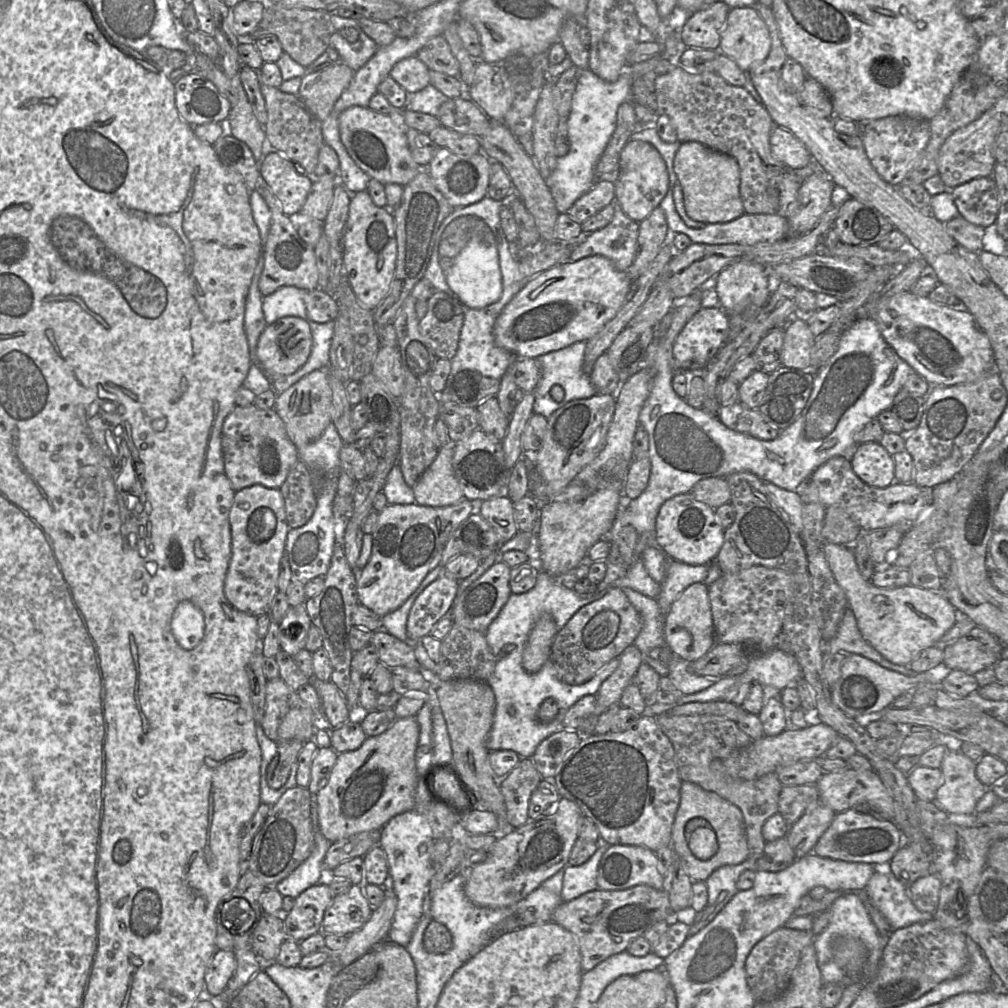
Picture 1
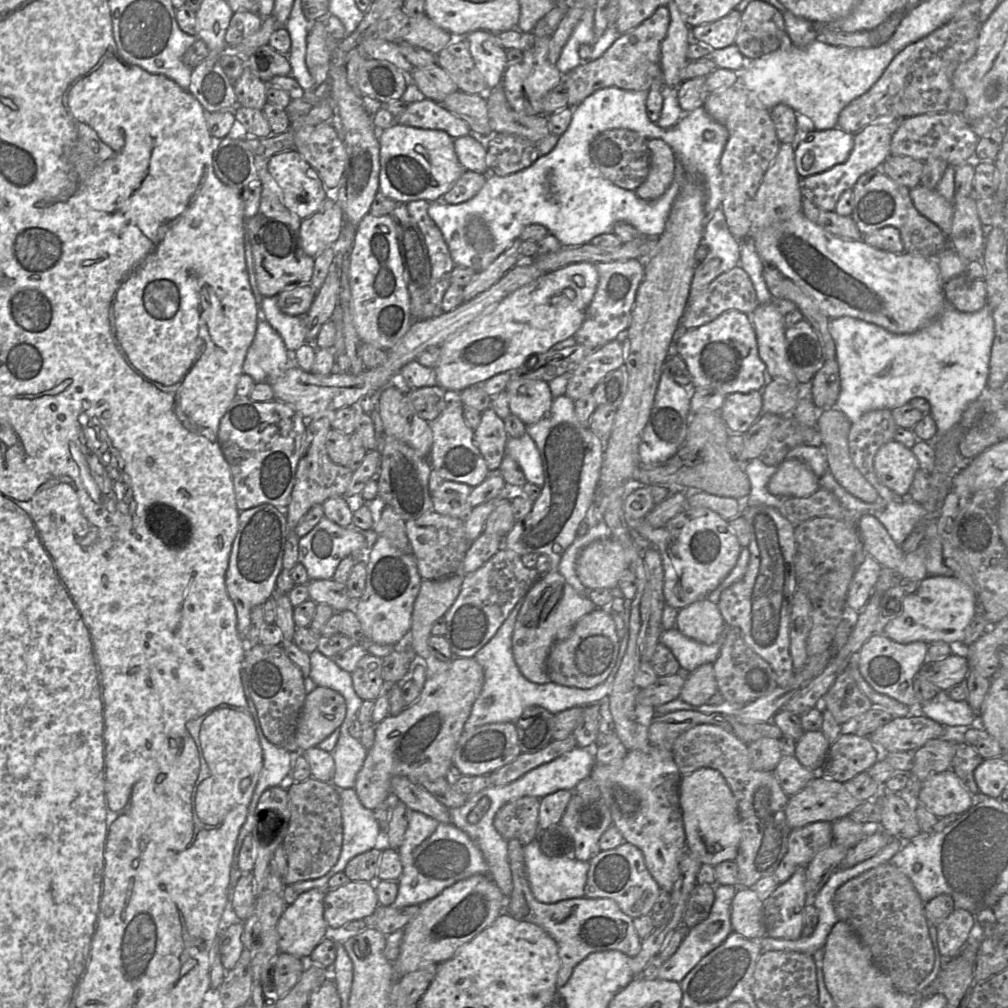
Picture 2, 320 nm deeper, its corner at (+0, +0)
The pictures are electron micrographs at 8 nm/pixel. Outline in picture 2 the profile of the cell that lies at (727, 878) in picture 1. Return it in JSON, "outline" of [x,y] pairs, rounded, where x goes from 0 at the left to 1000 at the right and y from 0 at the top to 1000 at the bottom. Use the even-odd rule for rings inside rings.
{"outline":[[[709,877],[707,880],[709,889],[703,909],[681,925],[672,943],[656,957],[653,963],[653,971],[675,975],[697,949],[715,938],[727,924],[725,900],[733,879]]]}

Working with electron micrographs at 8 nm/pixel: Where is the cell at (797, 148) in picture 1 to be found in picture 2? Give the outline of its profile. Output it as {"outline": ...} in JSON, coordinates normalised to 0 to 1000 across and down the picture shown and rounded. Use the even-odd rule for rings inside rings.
{"outline":[[[832,126],[805,128],[794,137],[788,148],[788,159],[793,177],[817,171],[836,162],[847,145],[847,133]]]}

